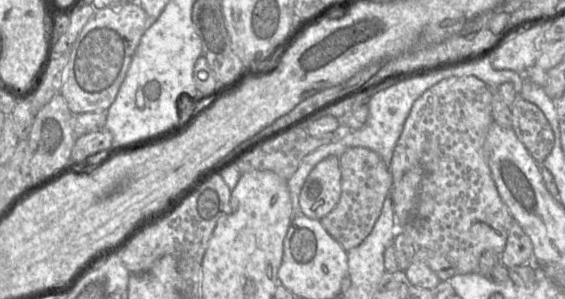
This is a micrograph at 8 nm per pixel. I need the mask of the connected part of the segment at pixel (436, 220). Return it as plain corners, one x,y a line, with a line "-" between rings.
474,76
450,77
429,88
420,98
418,98
405,122
403,132
396,144
393,152
390,171
392,174
393,185
399,183
402,177
410,170
419,168
422,172
422,179
417,195
417,202
412,217
398,228
398,232
406,233
417,247
427,248
444,256
451,262
458,271
458,274
479,273
478,265
481,255
485,251
493,251
499,255
504,251
507,237
513,217
507,206
501,199
496,184
491,174
488,162
485,157
484,143
490,126
494,122
492,116
492,89
485,82

